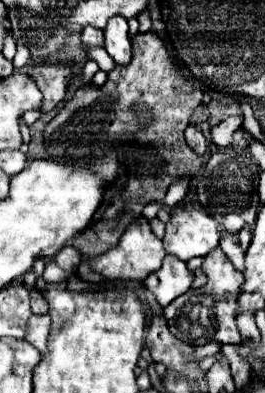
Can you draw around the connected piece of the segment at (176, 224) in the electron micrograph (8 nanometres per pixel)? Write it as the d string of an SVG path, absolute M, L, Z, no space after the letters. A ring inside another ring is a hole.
M175 209L163 237L165 251L189 261L193 257L205 257L219 245L221 229L201 209Z

